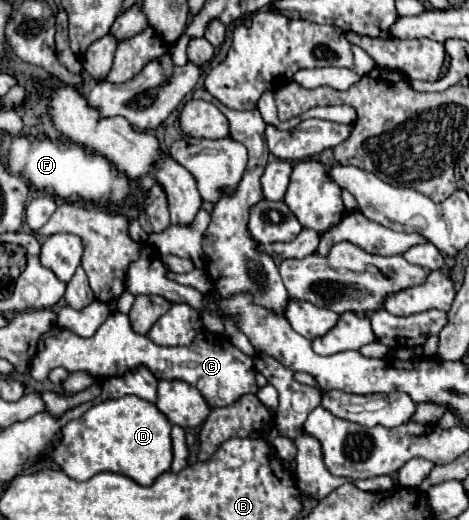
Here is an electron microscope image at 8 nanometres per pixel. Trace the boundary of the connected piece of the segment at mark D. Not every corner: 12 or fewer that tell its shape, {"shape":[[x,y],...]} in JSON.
{"shape":[[137,396],[61,428],[73,480],[117,472],[151,486],[171,468],[171,426]]}

